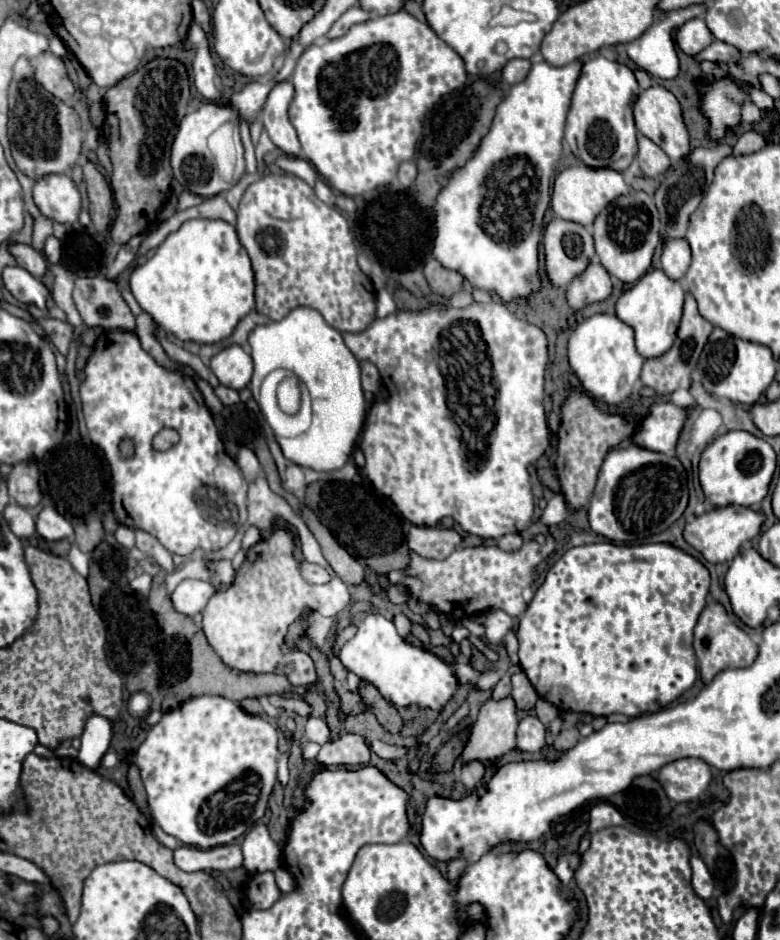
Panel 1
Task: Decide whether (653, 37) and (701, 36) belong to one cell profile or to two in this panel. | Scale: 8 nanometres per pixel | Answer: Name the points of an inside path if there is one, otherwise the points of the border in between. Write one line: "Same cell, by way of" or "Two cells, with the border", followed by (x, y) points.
Two cells, with the border (678, 50), (677, 43), (675, 43), (675, 33), (686, 22), (688, 22), (688, 20), (692, 20), (692, 18), (705, 17)

